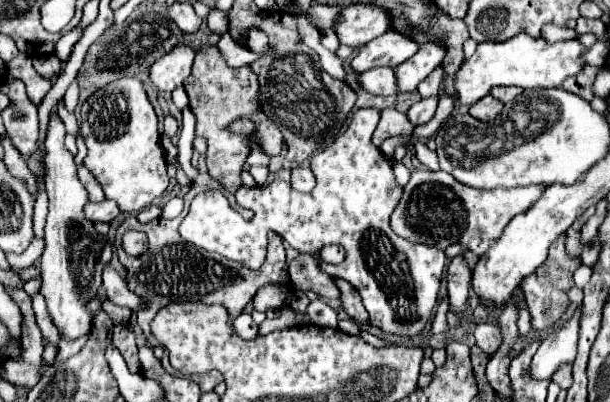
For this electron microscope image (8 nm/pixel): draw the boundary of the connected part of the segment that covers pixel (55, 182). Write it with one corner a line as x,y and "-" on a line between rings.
57,115
49,121
47,131
47,177
45,187
49,195
49,215
45,225
45,251
41,255
41,293
47,299
47,309
67,339
81,337
91,331
89,313
85,313
85,301
97,295
101,287
101,273
105,263
111,259
113,245
107,241
105,235
99,235
91,221
83,217
83,207
87,203
87,193
77,177
77,167
73,155
67,151
65,143
65,127

